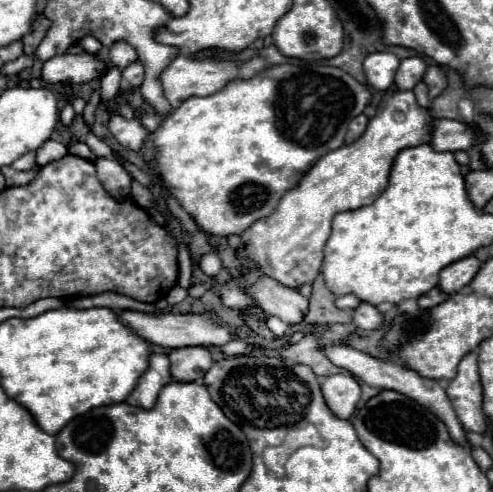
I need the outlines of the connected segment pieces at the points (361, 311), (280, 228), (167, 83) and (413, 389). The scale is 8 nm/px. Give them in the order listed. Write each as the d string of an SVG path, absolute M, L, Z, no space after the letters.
M361 301L353 313L353 325L357 329L377 329L383 325L383 315L369 303Z
M387 91L377 107L377 115L369 121L365 133L351 145L343 145L327 155L323 155L295 185L289 189L271 215L255 221L243 235L243 245L239 253L251 257L253 269L247 269L239 281L235 277L225 283L219 297L225 307L239 311L241 315L267 319L259 303L245 291L247 285L259 281L259 277L271 277L283 287L299 289L301 285L311 285L321 273L323 247L331 233L333 215L343 211L353 211L371 205L387 187L389 171L395 155L413 145L429 143L431 139L431 119L427 119L427 109L419 107L413 91Z
M177 55L171 65L161 73L159 81L163 85L163 95L165 99L171 103L173 109L177 109L181 105L181 101L185 101L187 97L205 97L211 95L215 91L219 91L227 81L231 79L251 79L255 73L261 73L263 69L267 69L267 63L261 57L253 57L247 63L237 63L237 61L199 61L199 59L191 59L185 55Z
M327 345L325 347L325 355L341 369L347 369L351 375L355 375L357 379L361 379L363 383L371 385L371 387L381 387L381 389L393 389L397 393L403 393L405 397L411 397L413 401L417 401L419 405L423 405L425 409L431 409L431 413L435 413L445 425L447 425L447 431L453 439L455 445L461 445L465 449L469 449L469 441L467 441L467 431L461 427L455 411L453 411L453 405L445 393L445 389L433 381L433 379L425 379L421 375L417 375L415 371L399 365L399 363L389 363L389 361L381 361L381 359L375 359L375 357L369 357L367 353L361 353L353 347L347 347L347 345Z

